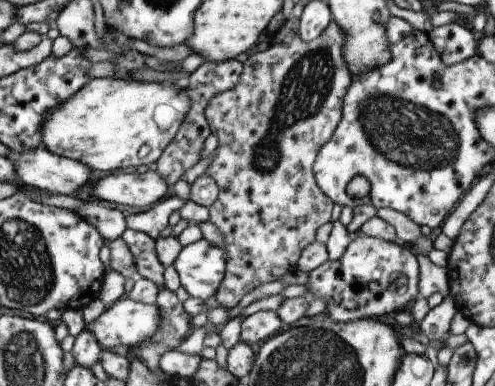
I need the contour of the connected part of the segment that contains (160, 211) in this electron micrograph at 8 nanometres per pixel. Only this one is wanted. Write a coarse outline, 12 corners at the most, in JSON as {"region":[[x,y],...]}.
{"region":[[170,197],[146,212],[124,216],[128,229],[155,241],[185,201]]}

